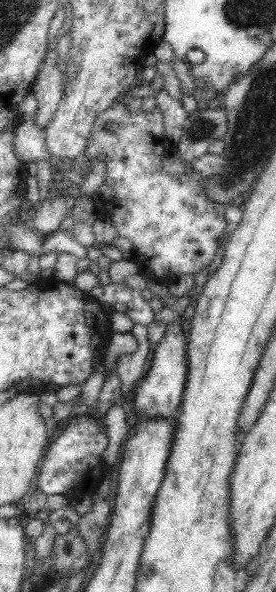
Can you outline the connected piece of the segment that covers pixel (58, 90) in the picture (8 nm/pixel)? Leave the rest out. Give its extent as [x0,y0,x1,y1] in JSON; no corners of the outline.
[32,49,62,129]

